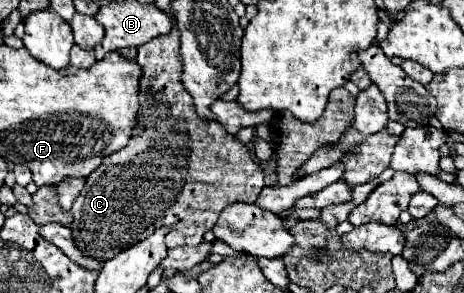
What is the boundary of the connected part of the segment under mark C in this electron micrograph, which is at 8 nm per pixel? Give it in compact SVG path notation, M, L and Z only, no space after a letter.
M173 25L167 35L159 35L137 49L135 61L141 67L139 111L129 145L103 159L103 163L87 177L83 191L73 201L73 221L69 225L73 241L81 253L99 263L111 259L121 249L147 239L157 227L171 227L169 235L165 237L169 249L179 245L199 245L205 231L215 225L219 213L227 205L255 203L265 187L263 169L259 163L255 163L247 145L229 135L221 123L207 121L197 115L193 99L181 83L181 61L177 47L179 31Z

